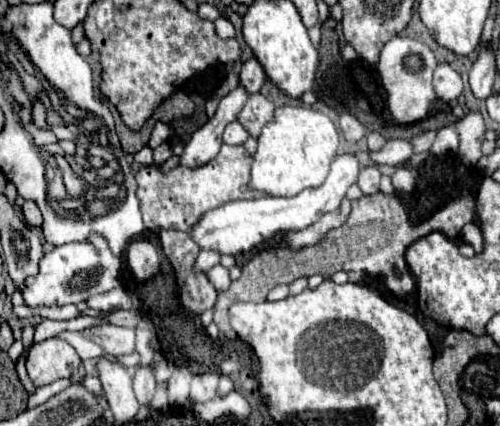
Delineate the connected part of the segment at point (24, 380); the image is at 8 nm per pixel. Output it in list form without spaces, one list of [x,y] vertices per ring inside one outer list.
[[[20,360],[16,362],[16,371],[17,371],[17,374],[19,376],[21,383],[23,384],[28,394],[31,395],[32,393],[34,393],[36,388],[27,375],[25,361]]]

